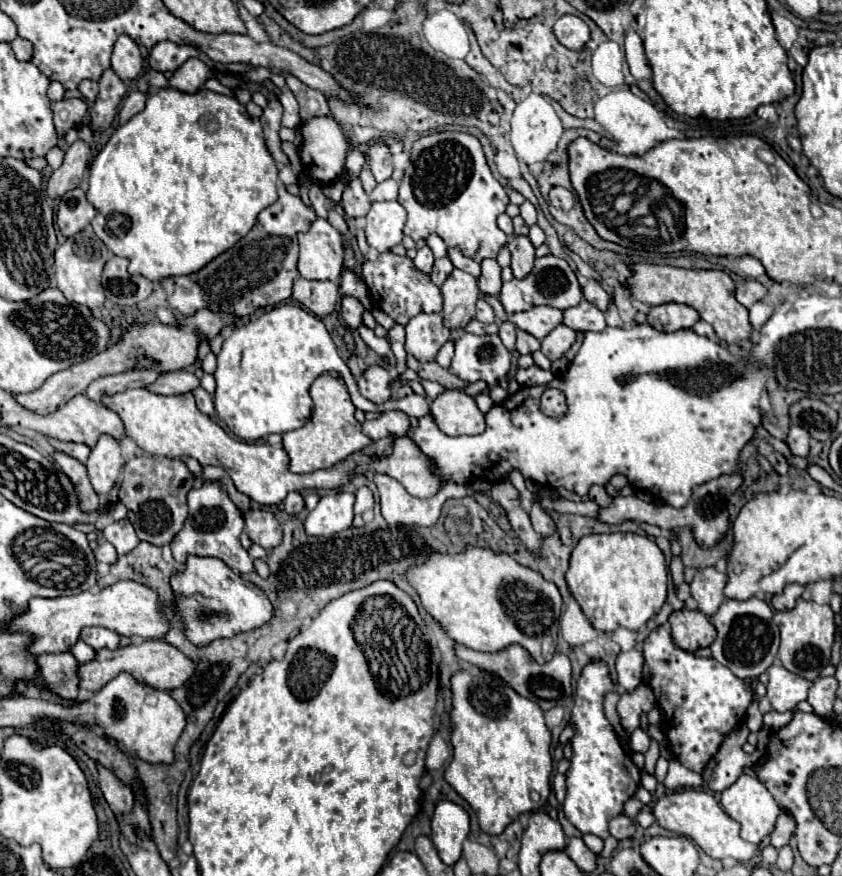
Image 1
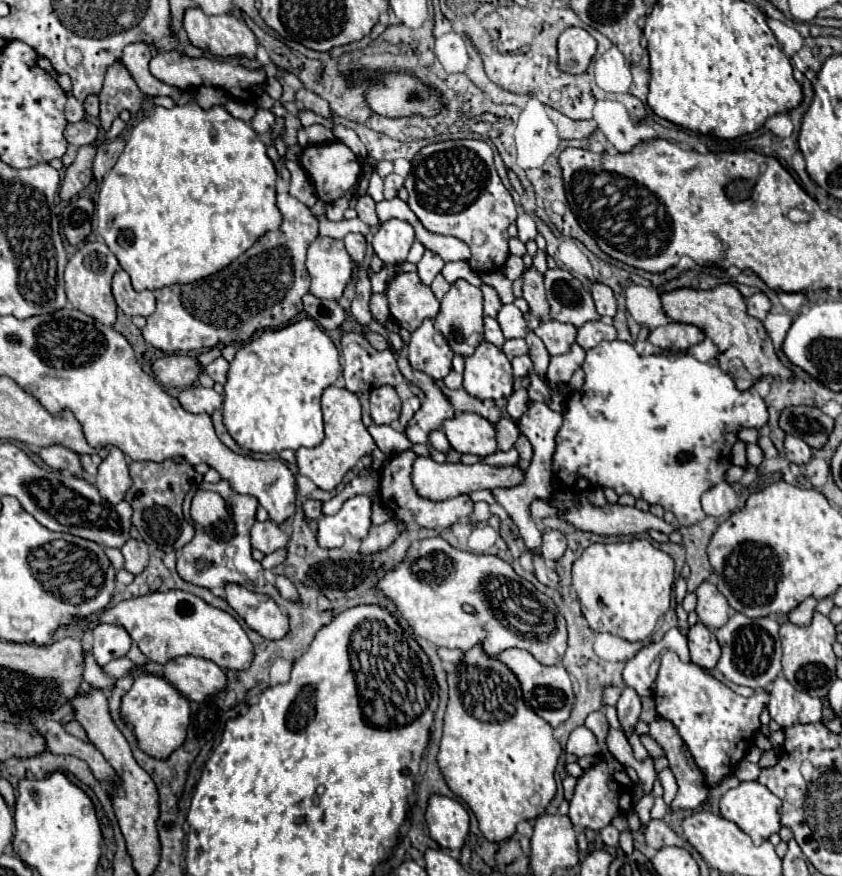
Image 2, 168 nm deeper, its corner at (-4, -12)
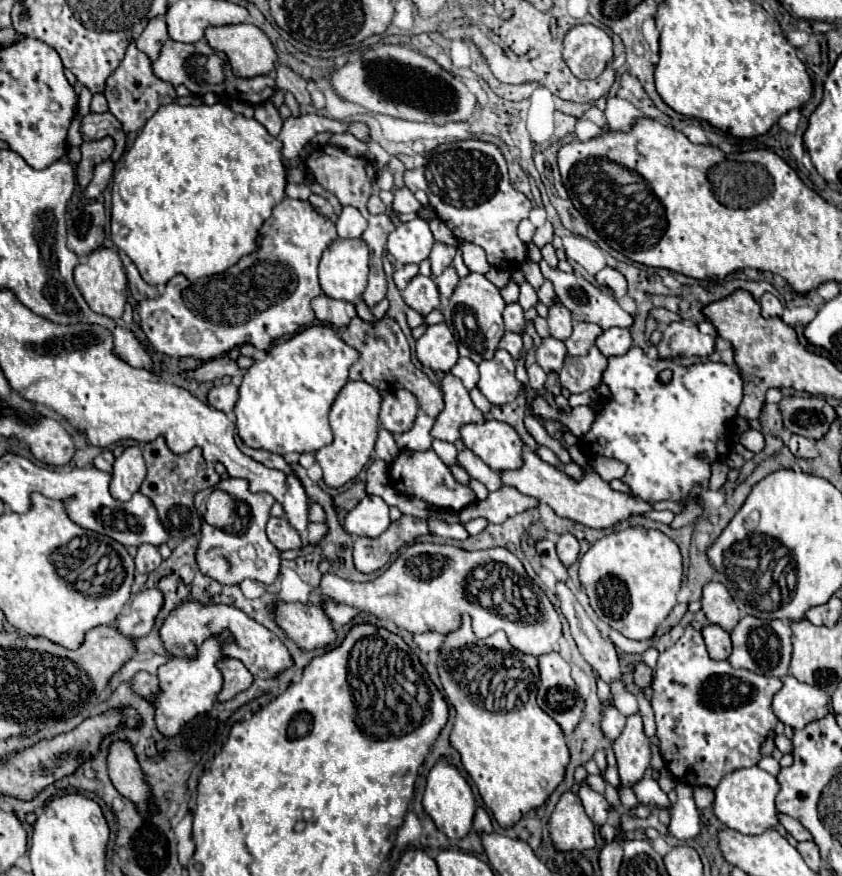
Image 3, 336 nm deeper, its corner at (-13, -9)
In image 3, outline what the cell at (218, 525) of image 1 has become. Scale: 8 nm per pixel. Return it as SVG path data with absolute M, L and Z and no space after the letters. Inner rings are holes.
M226 479L218 483L218 489L230 493L234 501L236 521L232 527L212 527L208 523L202 525L196 563L198 569L216 579L222 585L238 585L242 579L254 579L260 583L274 583L278 579L280 569L280 551L266 537L266 521L270 517L270 507L274 505L274 497L270 493L250 493L246 479Z

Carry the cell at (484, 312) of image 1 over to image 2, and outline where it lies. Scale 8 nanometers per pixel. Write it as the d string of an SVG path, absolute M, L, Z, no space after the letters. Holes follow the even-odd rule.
M485 318L485 340L491 342L491 344L495 344L497 348L501 348L505 344L505 336L501 332L501 326L493 318Z

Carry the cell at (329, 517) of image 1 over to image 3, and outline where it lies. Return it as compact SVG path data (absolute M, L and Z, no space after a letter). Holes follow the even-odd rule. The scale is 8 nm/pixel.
M366 495L342 521L342 527L352 537L378 537L388 529L388 525L388 505L374 495Z

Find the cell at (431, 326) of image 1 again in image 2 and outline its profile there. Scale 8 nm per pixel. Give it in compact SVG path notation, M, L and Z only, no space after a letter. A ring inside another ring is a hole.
M425 320L413 334L407 346L407 360L411 364L413 370L425 372L429 376L433 376L435 380L443 380L449 372L451 372L451 360L453 360L453 352L447 344L447 340L443 338L443 334L439 330L435 330L433 320Z

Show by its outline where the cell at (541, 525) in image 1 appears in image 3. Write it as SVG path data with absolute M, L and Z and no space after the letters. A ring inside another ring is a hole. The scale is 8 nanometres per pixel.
M562 533L558 537L558 541L556 541L556 551L558 551L560 561L566 567L570 567L580 555L580 543L578 543L578 539L572 533Z

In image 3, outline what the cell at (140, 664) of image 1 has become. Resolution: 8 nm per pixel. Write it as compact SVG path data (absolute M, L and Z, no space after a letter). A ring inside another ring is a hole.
M226 657L226 661L222 661L222 665L218 665L218 669L222 669L222 677L224 677L222 691L218 693L218 701L222 701L222 703L230 701L234 695L248 689L254 679L250 675L250 671L236 659Z

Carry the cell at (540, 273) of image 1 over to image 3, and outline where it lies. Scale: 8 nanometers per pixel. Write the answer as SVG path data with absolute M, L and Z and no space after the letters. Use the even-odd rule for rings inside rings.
M546 267L544 269L544 277L552 281L554 285L554 291L558 295L558 299L570 309L574 321L590 321L590 323L596 323L600 325L602 329L610 329L610 327L630 327L634 317L630 313L626 313L618 303L616 299L600 293L592 283L588 283L584 277L578 277L574 273L564 273L564 271L558 271L558 269L552 269L552 267Z

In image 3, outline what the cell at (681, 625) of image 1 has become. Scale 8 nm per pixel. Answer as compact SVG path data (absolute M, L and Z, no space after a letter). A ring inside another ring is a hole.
M706 625L702 629L702 637L704 643L708 647L708 655L714 661L724 661L730 657L732 651L732 643L730 643L730 635L720 627L720 625Z

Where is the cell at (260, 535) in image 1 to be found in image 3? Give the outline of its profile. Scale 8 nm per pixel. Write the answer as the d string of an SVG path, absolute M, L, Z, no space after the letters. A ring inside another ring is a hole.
M270 517L268 521L268 539L270 543L280 549L280 551L288 551L288 549L300 549L302 541L300 541L300 533L284 519L284 517Z

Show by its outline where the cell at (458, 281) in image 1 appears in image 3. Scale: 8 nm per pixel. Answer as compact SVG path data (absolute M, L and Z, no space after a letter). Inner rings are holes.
M470 273L468 277L460 279L458 287L448 299L448 305L442 309L442 315L458 343L458 353L462 357L470 357L474 363L480 363L494 355L500 337L504 335L502 309L504 309L504 299L500 297L498 287L492 285L484 275Z

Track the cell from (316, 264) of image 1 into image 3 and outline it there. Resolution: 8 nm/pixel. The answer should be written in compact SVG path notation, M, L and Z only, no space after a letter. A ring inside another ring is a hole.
M334 239L326 253L322 253L320 265L318 265L318 277L322 291L332 299L342 299L354 303L358 297L362 297L366 289L366 277L368 277L368 247L362 239Z

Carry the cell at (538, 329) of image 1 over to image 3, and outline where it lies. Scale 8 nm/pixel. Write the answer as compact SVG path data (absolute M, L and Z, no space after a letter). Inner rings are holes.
M576 323L572 335L564 341L568 355L586 355L588 347L594 343L594 339L602 333L602 329L594 323Z

